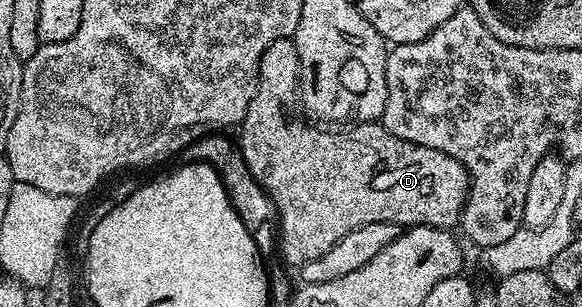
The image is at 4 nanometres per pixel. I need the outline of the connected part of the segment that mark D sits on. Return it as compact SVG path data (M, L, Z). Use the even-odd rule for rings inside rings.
M291 38L276 39L276 43L268 43L268 51L260 55L260 75L258 76L258 86L256 95L252 95L252 103L248 103L248 111L244 115L240 132L242 141L240 148L244 163L248 163L248 171L261 184L266 186L266 191L274 201L276 210L276 225L280 230L280 253L281 260L290 267L300 267L305 261L320 259L324 251L332 251L344 235L356 231L356 227L364 227L368 223L392 223L399 227L413 227L416 225L431 225L437 229L453 230L462 220L462 208L466 206L466 199L470 195L470 173L452 155L444 155L444 151L436 151L432 147L424 147L416 143L408 143L396 135L392 135L381 123L350 123L345 127L323 127L318 123L305 125L303 110L300 108L300 98L298 96L298 72L300 63L296 55L296 47Z

